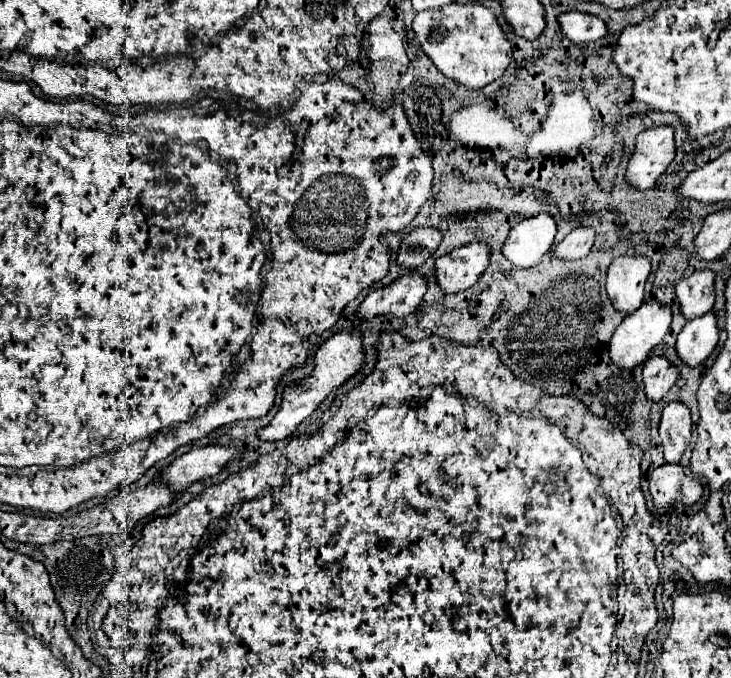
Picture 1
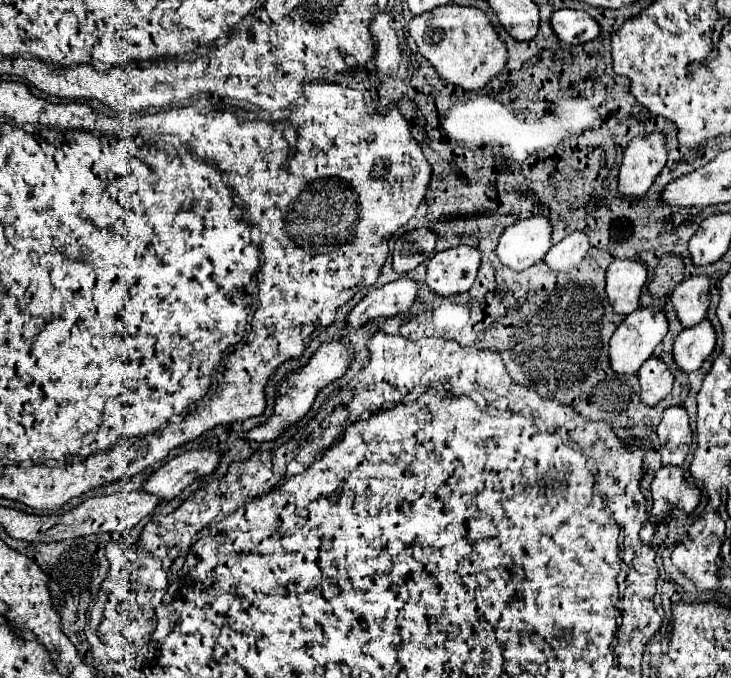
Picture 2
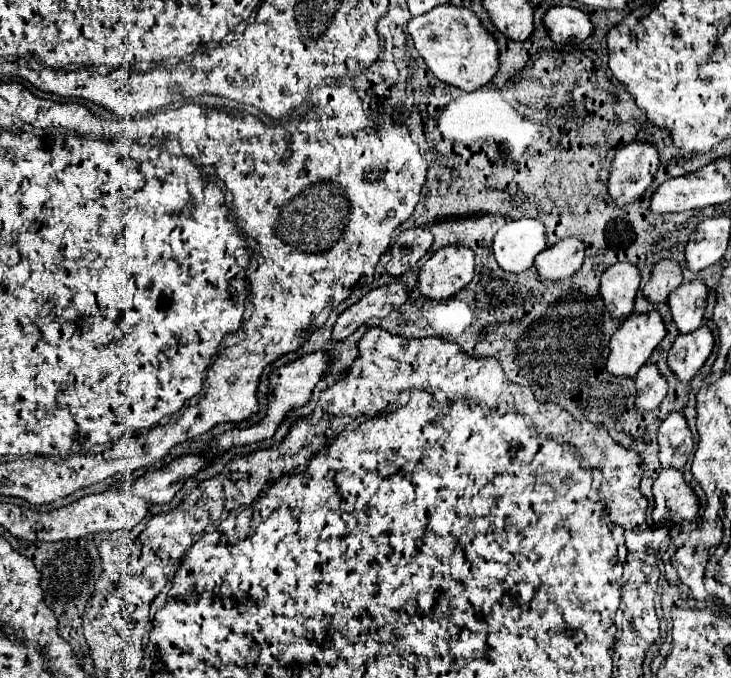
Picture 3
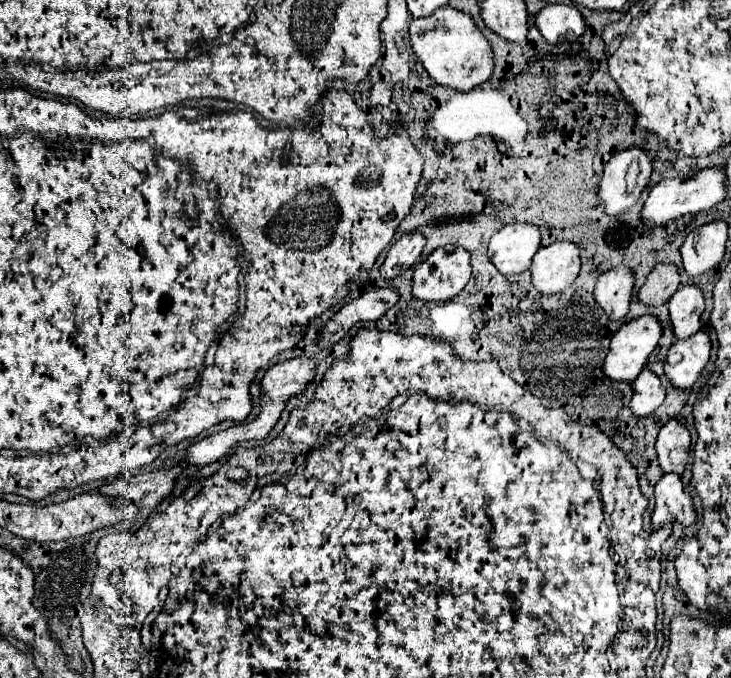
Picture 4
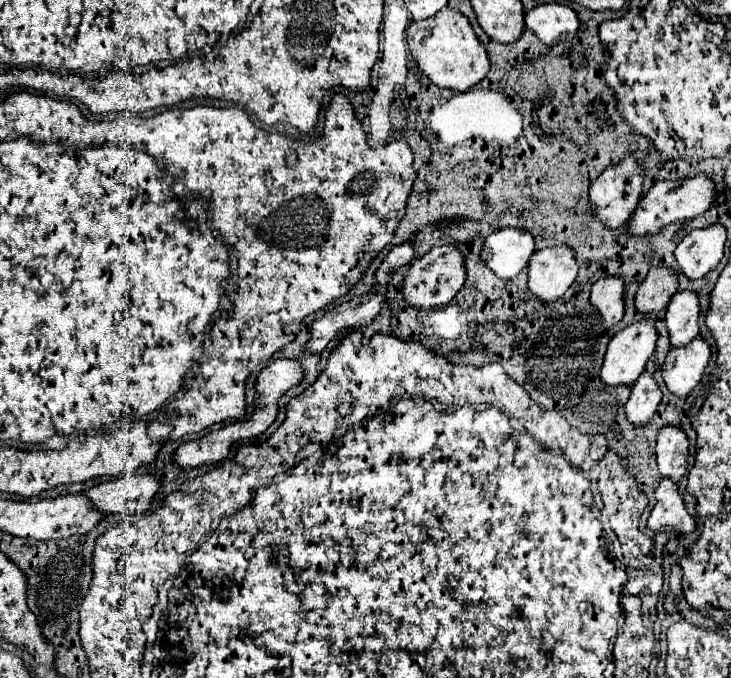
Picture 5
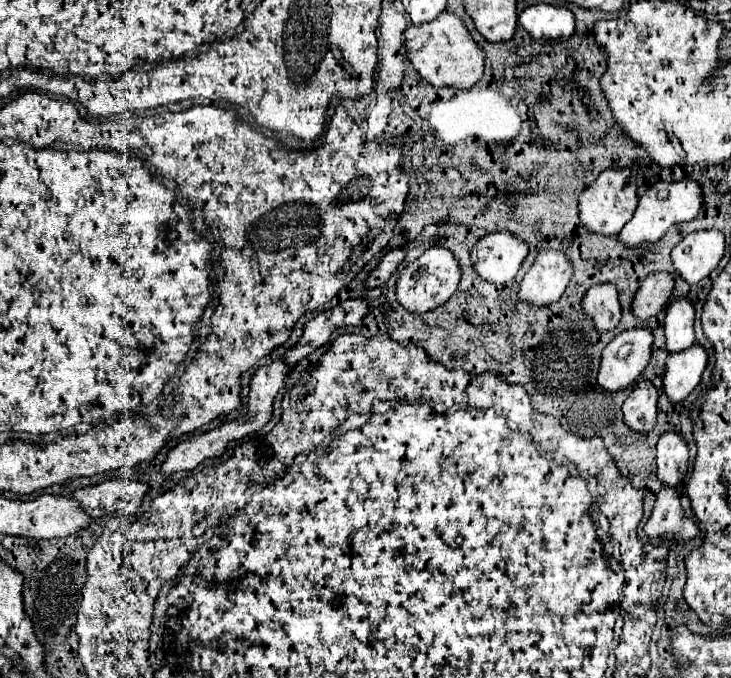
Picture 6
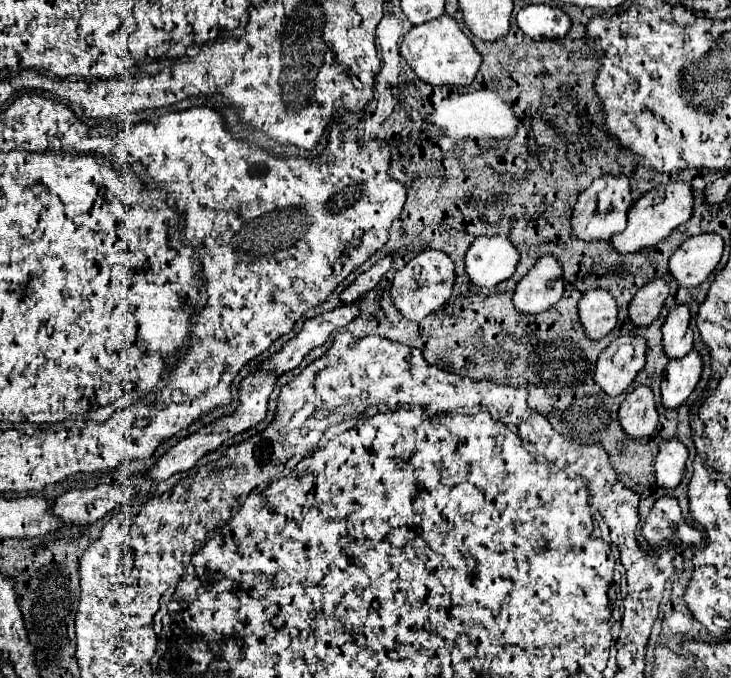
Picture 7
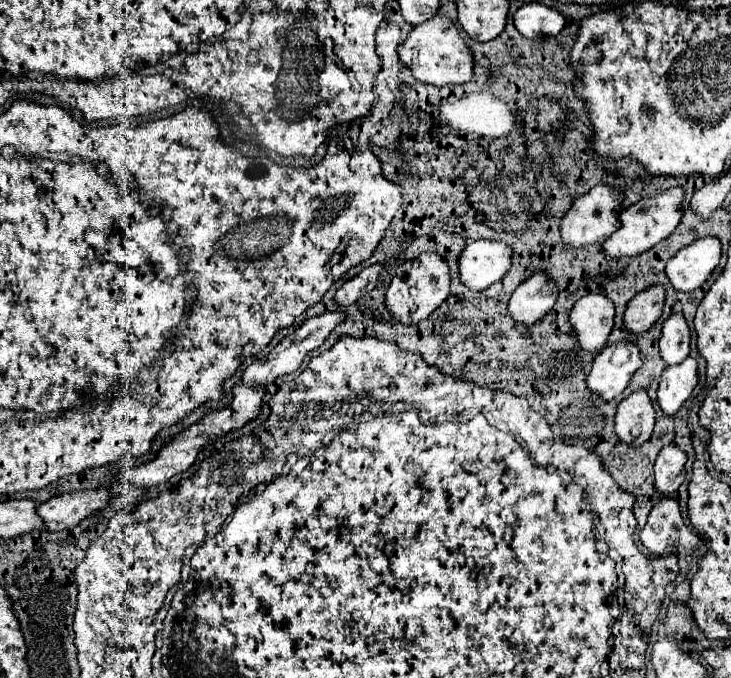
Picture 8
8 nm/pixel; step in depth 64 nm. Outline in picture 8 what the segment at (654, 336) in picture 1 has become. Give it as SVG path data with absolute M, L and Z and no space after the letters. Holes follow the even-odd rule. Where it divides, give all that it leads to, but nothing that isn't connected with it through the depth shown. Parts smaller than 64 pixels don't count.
M622 342L606 346L592 364L592 372L586 378L588 388L604 402L620 396L632 374L640 368L640 352L634 344Z

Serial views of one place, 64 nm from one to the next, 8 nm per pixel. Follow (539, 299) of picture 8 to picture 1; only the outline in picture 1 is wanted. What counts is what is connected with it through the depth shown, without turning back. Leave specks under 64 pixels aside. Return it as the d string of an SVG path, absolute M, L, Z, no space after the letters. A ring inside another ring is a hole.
M576 228L552 250L552 256L560 260L580 260L590 252L592 244L594 244L594 230Z

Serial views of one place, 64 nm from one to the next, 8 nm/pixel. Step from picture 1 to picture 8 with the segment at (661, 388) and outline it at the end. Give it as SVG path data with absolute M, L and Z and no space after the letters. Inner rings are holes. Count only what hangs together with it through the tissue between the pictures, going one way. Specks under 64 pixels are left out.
M644 390L632 392L618 404L616 416L616 436L622 444L642 446L654 428L654 408Z

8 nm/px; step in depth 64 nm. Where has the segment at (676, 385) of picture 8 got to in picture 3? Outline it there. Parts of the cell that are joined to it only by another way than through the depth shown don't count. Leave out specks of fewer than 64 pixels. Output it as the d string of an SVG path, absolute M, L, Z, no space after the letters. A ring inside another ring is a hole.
M700 326L692 334L682 334L668 352L668 368L680 382L688 384L708 360L712 348L714 336L706 326Z

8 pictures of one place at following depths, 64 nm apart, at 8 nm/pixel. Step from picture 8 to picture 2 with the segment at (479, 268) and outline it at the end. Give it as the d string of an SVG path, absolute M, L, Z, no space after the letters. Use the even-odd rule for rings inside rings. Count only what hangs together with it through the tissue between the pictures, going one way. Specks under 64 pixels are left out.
M544 216L518 220L500 234L496 254L504 266L522 272L540 262L542 256L550 250L550 234L552 226Z

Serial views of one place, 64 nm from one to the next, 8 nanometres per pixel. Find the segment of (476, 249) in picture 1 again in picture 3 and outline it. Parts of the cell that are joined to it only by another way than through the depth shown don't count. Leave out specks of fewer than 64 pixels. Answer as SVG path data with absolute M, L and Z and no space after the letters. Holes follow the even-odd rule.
M444 246L434 252L418 272L420 296L448 300L474 276L474 254L466 246Z

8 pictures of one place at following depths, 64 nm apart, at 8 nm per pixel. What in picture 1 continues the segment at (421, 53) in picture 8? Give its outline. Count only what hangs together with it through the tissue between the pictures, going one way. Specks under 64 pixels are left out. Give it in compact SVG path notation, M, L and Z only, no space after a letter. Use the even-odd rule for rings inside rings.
M448 4L444 8L416 14L412 30L434 66L458 84L470 90L480 90L492 80L500 78L512 60L512 46L508 44L494 14L480 4Z

